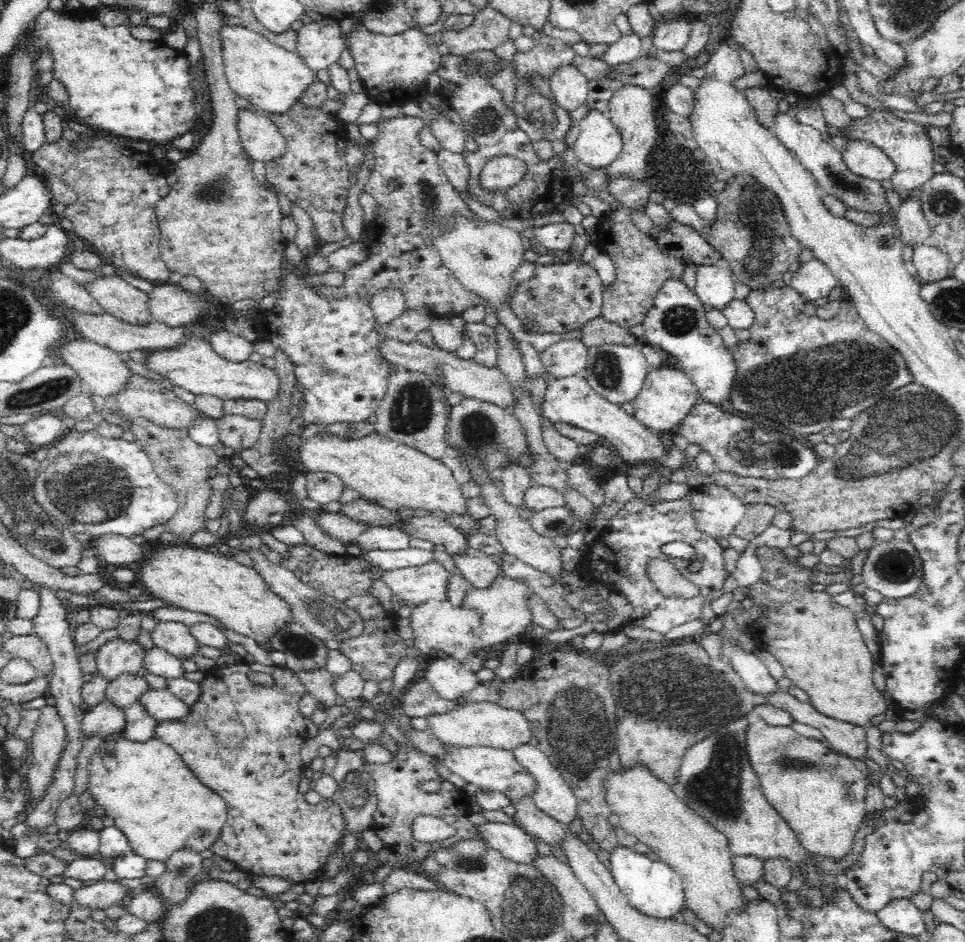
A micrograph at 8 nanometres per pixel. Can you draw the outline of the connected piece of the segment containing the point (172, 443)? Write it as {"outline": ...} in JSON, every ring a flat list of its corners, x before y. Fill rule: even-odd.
{"outline":[[134,419,129,430,134,432,138,443,152,459,158,476,174,489,179,507,166,523,166,530,174,532,178,538,171,540,169,544,189,544,192,534,202,527,206,520,204,511,208,506,211,492,208,470,214,468,222,458,218,457,211,446,205,447,195,443,186,428,162,428,150,420]]}

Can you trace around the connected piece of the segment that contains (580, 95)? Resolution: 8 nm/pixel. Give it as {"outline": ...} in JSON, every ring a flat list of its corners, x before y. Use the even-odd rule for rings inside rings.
{"outline":[[574,65,564,66,552,72,549,82,555,104,566,112,586,104,589,92,589,78]]}

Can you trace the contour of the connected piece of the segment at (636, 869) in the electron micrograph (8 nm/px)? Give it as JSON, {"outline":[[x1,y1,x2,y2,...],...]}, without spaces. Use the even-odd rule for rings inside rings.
{"outline":[[620,844,609,853,609,870,615,883,636,911,654,918,669,919,683,910,685,907,683,878,668,864,662,860,652,860]]}

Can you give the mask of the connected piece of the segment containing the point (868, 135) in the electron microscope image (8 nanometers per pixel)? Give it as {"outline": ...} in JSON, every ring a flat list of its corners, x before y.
{"outline":[[869,109,870,114,864,118,854,118,854,122,847,127,849,140,866,140,873,146,880,148,893,162,896,168,892,176,892,186,901,201,910,199,910,193,916,188,920,189,928,180,932,179,935,172,933,164,938,153,932,148,932,141,922,124,912,123,879,109]]}

